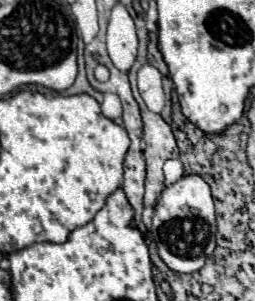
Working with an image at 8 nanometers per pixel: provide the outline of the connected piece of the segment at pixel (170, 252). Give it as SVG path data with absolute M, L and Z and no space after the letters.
M188 174L180 178L178 182L170 184L158 198L150 232L162 260L166 262L170 270L182 272L182 274L200 270L206 258L216 248L216 242L214 242L216 214L214 214L210 186L200 176L194 176L194 174Z

